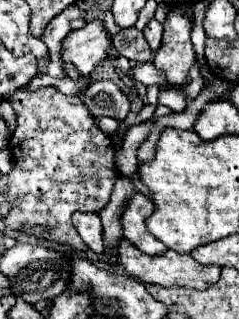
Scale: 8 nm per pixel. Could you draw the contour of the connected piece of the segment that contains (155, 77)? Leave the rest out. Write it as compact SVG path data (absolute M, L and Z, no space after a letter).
M145 62L145 64L139 64L135 66L131 72L127 72L129 76L133 76L137 82L141 82L143 86L151 86L151 84L157 84L157 86L171 86L167 82L167 78L163 78L163 72L157 70L153 66L153 62Z

